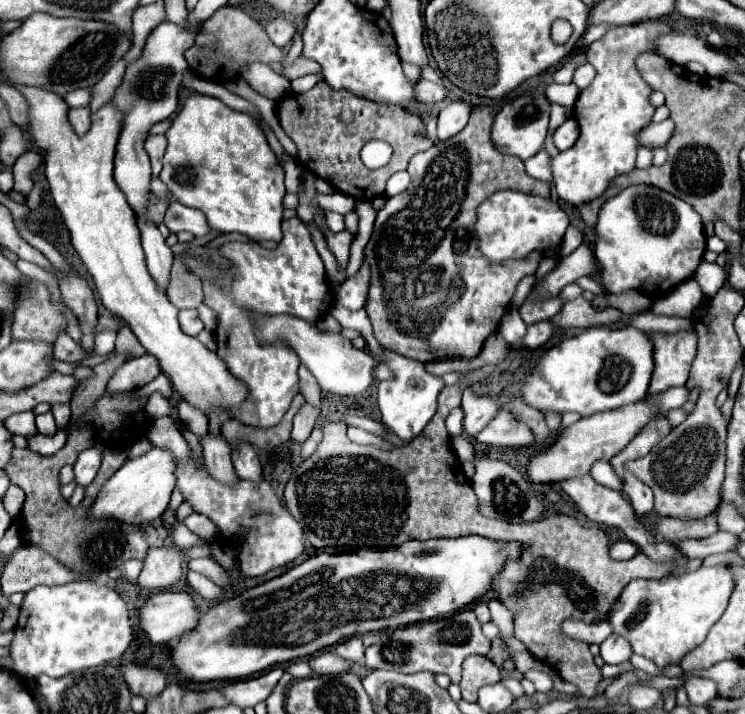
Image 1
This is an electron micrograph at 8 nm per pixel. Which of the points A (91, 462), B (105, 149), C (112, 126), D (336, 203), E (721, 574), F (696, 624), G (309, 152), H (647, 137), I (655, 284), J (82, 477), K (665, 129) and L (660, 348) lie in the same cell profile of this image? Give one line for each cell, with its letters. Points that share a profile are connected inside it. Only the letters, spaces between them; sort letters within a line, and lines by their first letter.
A J
B C
D
E F
G
H K
I
L

